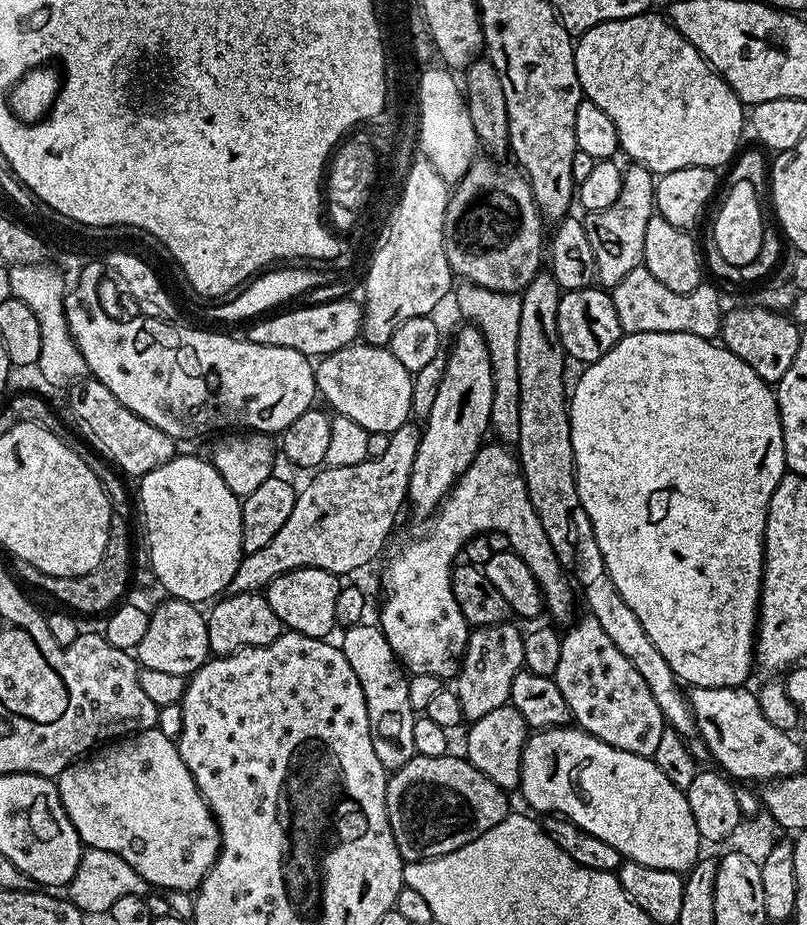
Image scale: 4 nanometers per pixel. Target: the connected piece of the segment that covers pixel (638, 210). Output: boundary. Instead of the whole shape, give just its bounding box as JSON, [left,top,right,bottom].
[583,162,656,289]

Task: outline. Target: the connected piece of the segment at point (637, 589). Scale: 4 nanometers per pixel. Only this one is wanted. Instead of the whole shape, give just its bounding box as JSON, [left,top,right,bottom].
[568,332,786,688]

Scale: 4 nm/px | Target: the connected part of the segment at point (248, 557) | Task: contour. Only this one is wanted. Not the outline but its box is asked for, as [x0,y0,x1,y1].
[232,422,421,592]

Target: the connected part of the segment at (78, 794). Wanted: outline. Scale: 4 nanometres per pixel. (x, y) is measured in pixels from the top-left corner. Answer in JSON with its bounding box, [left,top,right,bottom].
[55,728,220,893]

